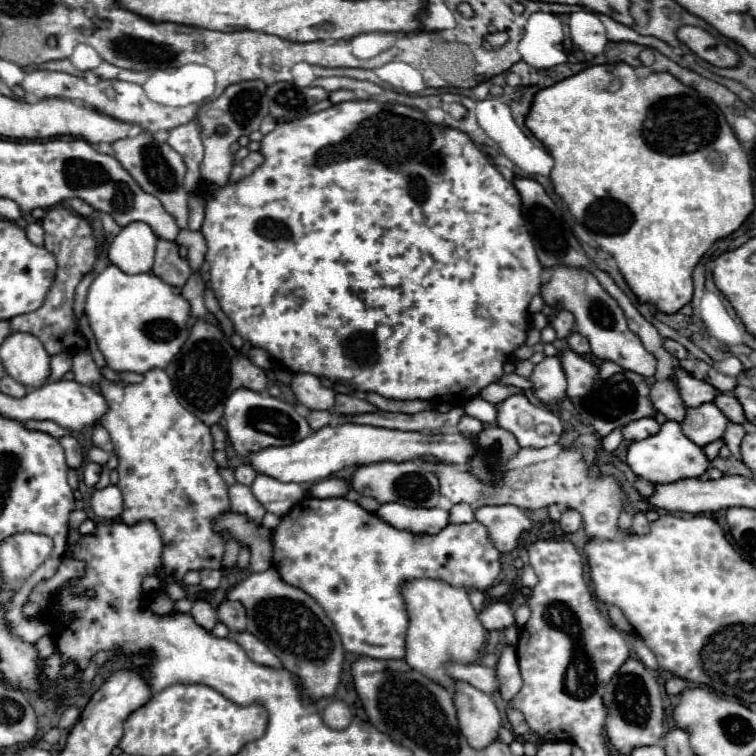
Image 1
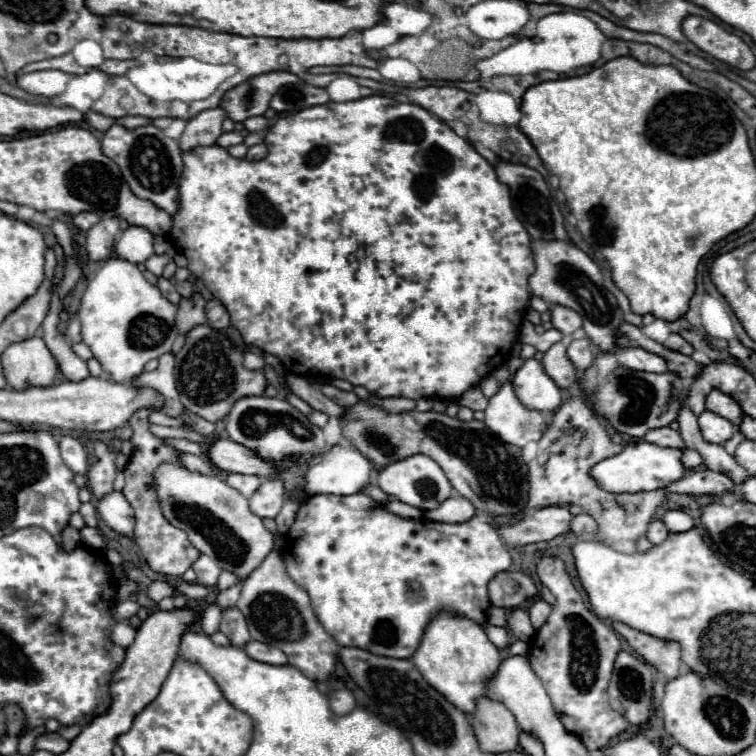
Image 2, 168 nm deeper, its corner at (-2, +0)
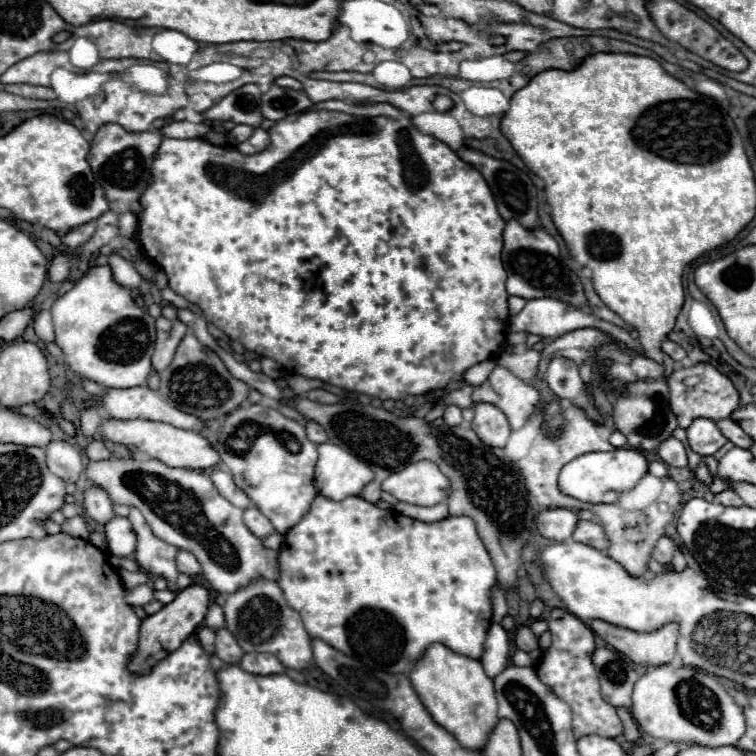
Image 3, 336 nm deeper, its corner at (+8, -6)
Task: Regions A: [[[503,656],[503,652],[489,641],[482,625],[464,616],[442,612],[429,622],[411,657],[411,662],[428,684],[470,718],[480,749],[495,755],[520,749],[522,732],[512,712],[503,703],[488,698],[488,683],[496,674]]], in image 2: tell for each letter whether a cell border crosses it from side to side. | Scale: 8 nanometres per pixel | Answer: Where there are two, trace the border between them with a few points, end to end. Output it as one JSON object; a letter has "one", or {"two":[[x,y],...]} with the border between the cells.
{"A":{"two":[[487,697],[481,697],[475,703],[470,719]]}}

